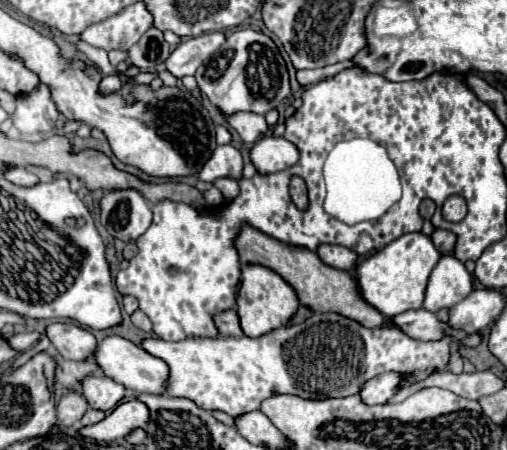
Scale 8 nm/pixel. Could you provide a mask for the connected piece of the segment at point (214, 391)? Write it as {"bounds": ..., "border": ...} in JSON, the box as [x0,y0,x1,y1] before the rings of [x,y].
{"bounds":[143,313,449,419],"border":[[[313,313],[305,323],[291,325],[291,327],[279,327],[267,335],[261,335],[257,339],[251,337],[187,337],[183,341],[163,341],[163,339],[145,339],[143,349],[151,355],[163,359],[169,369],[169,381],[167,381],[167,395],[171,397],[183,397],[191,399],[197,407],[205,411],[223,411],[237,419],[243,413],[257,411],[265,399],[277,393],[285,395],[297,395],[303,399],[331,399],[331,397],[347,397],[361,391],[361,387],[385,373],[385,371],[397,371],[403,375],[409,375],[413,381],[425,379],[431,375],[433,369],[445,367],[449,371],[449,337],[441,341],[419,341],[407,337],[401,329],[367,329],[359,325],[353,319],[347,319],[339,313]]]}

